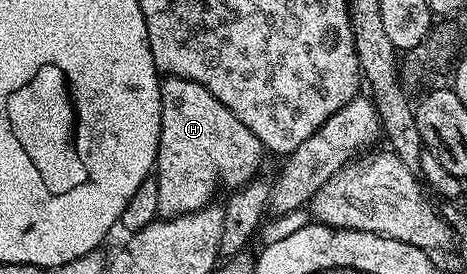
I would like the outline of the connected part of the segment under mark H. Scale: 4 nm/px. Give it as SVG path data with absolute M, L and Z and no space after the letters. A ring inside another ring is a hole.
M165 76L160 83L160 146L156 156L154 176L158 183L158 214L161 218L181 217L193 213L209 204L216 193L216 181L228 185L229 190L238 189L246 182L253 180L260 169L260 160L266 157L262 142L246 127L246 123L238 123L230 111L202 83L194 83L190 79Z

